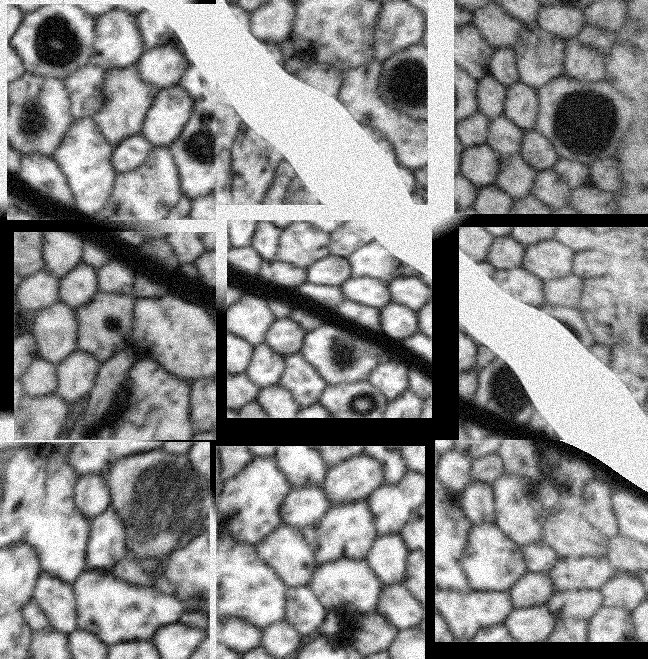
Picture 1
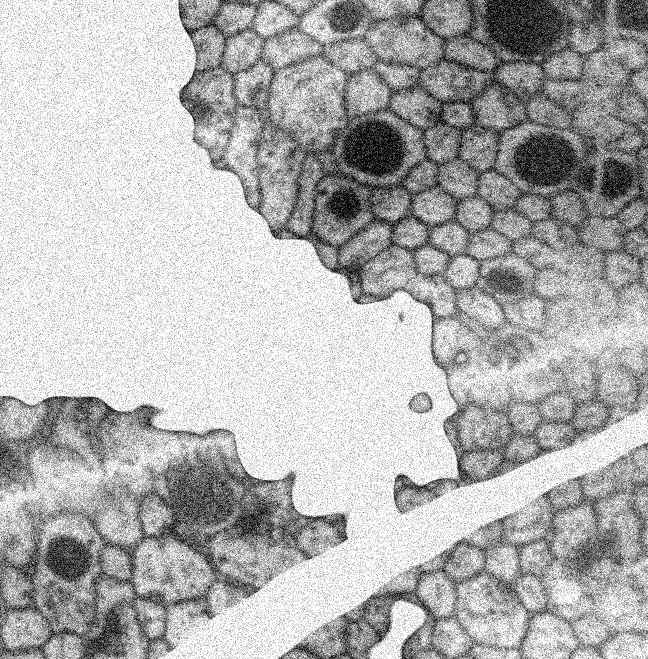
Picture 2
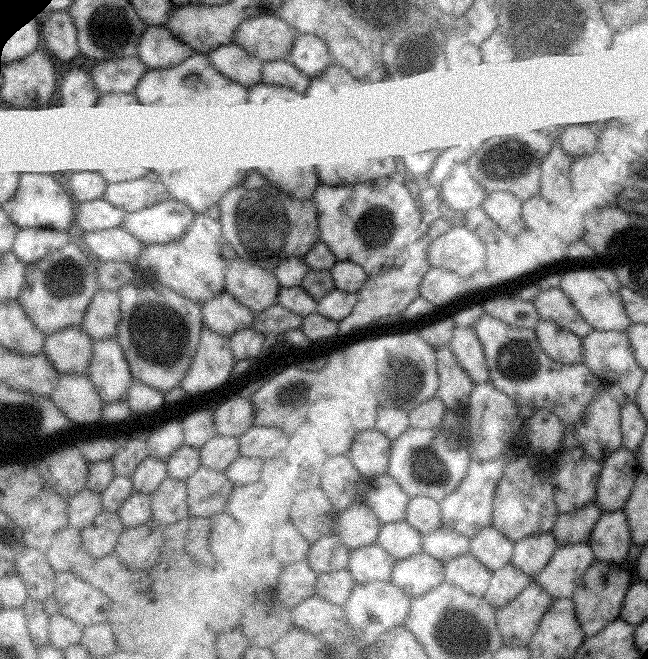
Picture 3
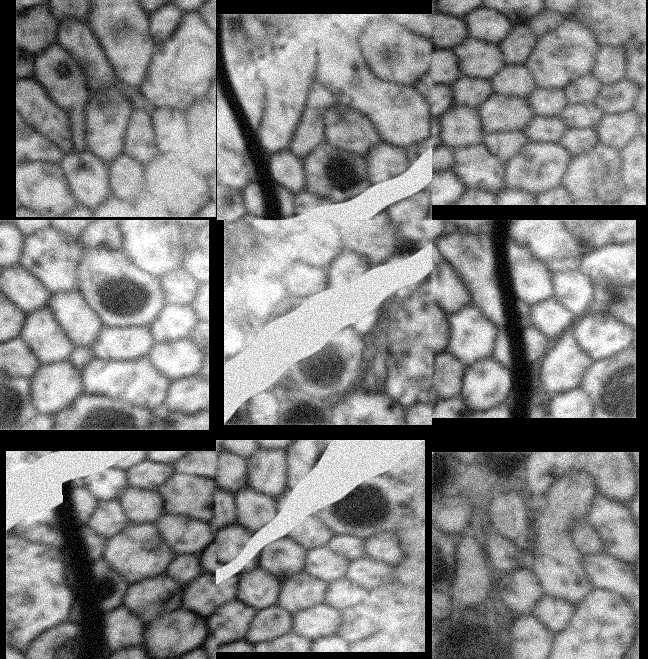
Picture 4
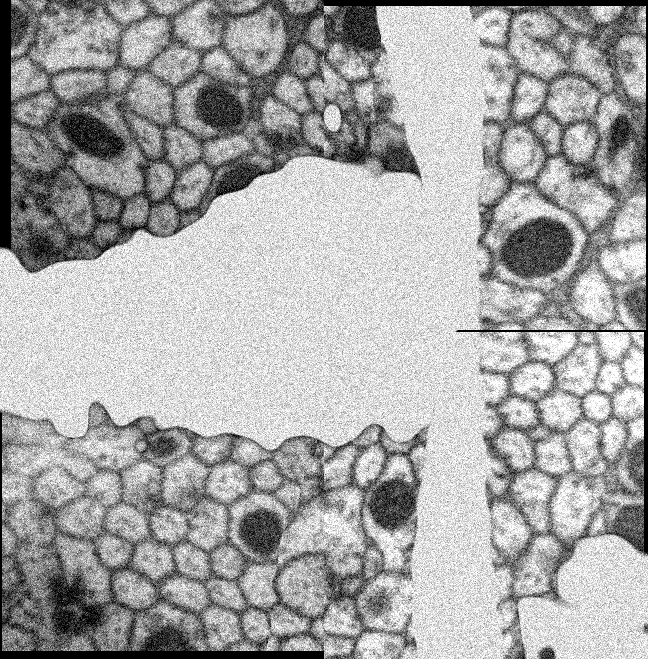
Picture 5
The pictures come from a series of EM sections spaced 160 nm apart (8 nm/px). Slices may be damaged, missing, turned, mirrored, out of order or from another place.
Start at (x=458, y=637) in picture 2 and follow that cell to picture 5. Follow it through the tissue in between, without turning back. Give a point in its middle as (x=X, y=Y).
(x=182, y=149)

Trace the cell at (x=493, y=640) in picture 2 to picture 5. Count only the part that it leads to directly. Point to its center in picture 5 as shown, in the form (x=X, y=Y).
(x=160, y=176)

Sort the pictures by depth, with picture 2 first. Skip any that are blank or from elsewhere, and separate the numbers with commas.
2, 1, 4, 3, 5

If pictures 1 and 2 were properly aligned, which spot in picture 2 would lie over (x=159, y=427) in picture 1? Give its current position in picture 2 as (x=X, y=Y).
(x=143, y=425)

